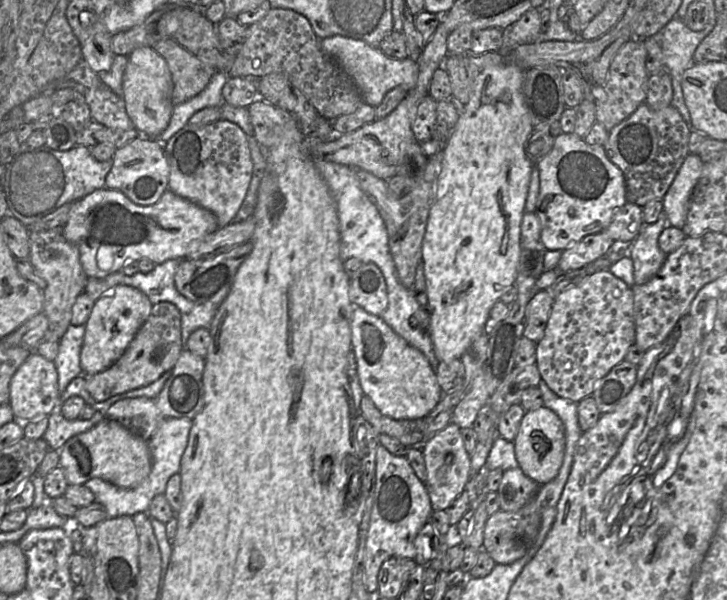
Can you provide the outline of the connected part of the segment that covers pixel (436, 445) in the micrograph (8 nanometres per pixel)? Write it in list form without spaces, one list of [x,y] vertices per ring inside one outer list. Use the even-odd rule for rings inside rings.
[[[450,422],[431,439],[421,446],[416,447],[421,447],[423,453],[426,466],[425,484],[431,500],[432,509],[433,511],[447,510],[464,490],[471,488],[471,456],[465,450],[461,428]],[[442,466],[446,466],[447,472],[445,477],[438,479],[436,476],[437,470]]]

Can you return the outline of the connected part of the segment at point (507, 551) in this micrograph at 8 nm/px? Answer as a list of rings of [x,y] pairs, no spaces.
[[[535,497],[515,512],[505,512],[499,509],[486,521],[482,549],[496,564],[511,564],[530,551],[537,538],[540,523],[540,502]]]

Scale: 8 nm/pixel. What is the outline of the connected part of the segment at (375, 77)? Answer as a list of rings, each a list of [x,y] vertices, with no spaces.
[[[340,35],[323,38],[320,43],[323,51],[333,57],[352,79],[365,104],[376,108],[391,89],[401,86],[409,91],[416,85],[419,73],[418,62],[409,57],[405,59],[391,58],[378,47],[372,47],[362,40]]]

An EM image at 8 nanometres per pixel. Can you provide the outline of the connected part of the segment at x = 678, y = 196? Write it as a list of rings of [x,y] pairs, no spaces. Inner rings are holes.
[[[689,153],[662,199],[669,225],[682,228],[686,222],[688,203],[704,162],[696,153]]]

